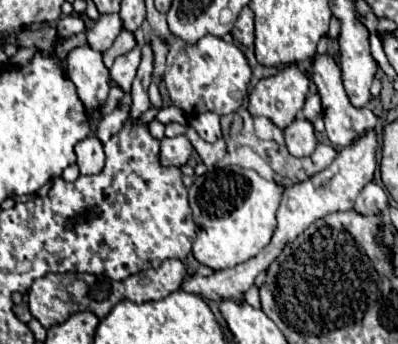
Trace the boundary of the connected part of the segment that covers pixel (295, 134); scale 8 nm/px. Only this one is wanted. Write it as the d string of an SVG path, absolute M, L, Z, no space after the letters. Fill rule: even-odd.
M297 118L291 126L287 126L285 130L285 144L287 150L295 156L295 158L305 158L309 154L313 154L315 146L317 146L317 138L315 138L315 128L311 122Z

